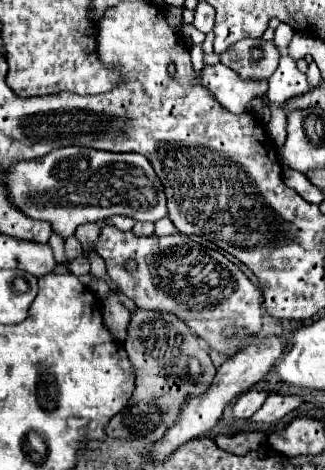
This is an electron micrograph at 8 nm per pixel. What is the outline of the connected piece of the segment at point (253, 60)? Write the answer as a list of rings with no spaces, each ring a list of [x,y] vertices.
[[[243,38],[221,54],[221,62],[241,78],[269,78],[279,66],[279,50],[263,38]]]

